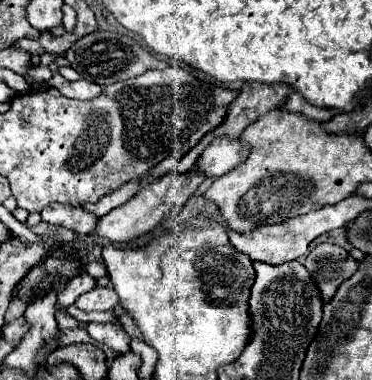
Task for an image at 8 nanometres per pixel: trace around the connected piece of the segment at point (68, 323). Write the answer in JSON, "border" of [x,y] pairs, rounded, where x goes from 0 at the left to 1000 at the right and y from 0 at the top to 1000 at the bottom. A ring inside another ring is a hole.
{"border":[[[153,818],[148,824],[148,834],[153,834],[153,855],[159,855],[159,866],[164,871],[180,871],[180,866],[207,866],[218,850],[202,839],[202,834],[191,834],[180,818]]]}

